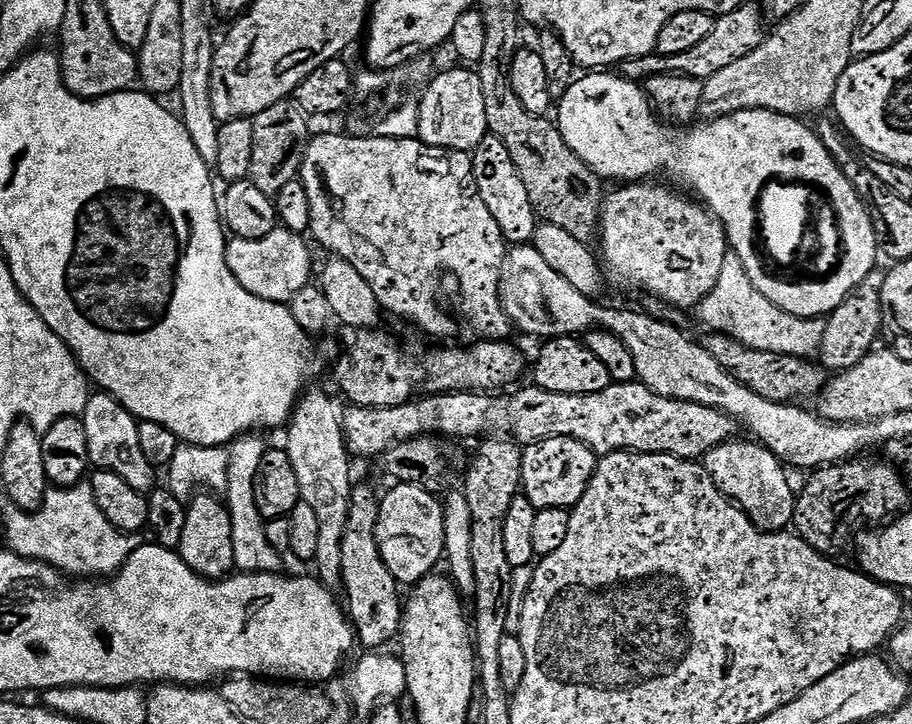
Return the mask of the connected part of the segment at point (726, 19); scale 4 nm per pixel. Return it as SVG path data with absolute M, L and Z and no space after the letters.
M744 2L740 7L733 8L731 12L717 15L712 21L712 29L706 38L703 38L702 42L691 47L690 50L683 51L682 54L674 54L673 56L649 55L646 60L648 63L647 75L677 72L695 80L706 81L714 74L718 74L718 70L730 66L730 62L738 62L738 58L746 58L746 54L753 52L766 39L765 17L762 15L761 9L757 8Z

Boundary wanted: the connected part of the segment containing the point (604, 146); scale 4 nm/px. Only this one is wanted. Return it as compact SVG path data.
M608 70L589 71L565 90L564 97L560 100L558 127L566 146L570 146L570 150L574 150L578 158L582 158L584 165L605 181L644 182L649 178L659 178L702 202L703 207L708 209L716 223L723 228L729 249L744 265L747 266L753 259L752 230L740 228L746 232L736 234L736 214L742 216L748 212L748 208L752 208L753 194L764 176L772 176L772 172L784 172L784 176L808 176L808 180L816 180L816 184L824 184L824 188L828 188L829 194L840 204L840 208L861 206L844 169L828 153L815 131L804 125L803 119L751 108L700 122L704 124L696 122L691 126L673 126L656 115L643 87L637 81L635 84L632 80L623 80L610 73L612 72Z

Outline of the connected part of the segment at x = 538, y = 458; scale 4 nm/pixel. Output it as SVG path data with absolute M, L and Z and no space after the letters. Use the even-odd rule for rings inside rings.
M555 436L549 440L538 440L527 445L520 458L519 487L524 488L523 499L533 509L571 509L580 500L588 479L596 468L598 456L582 442L565 436Z

